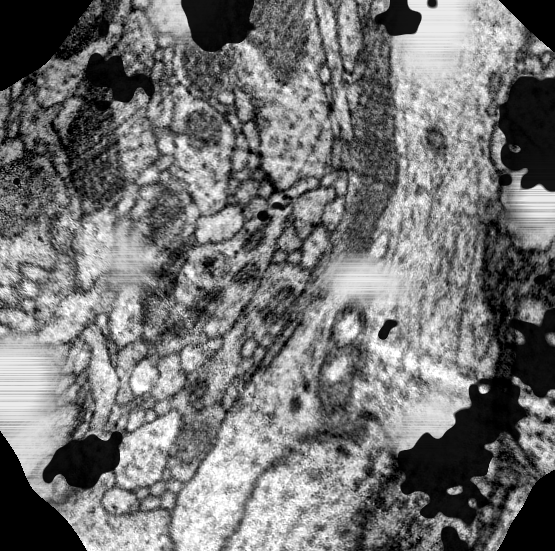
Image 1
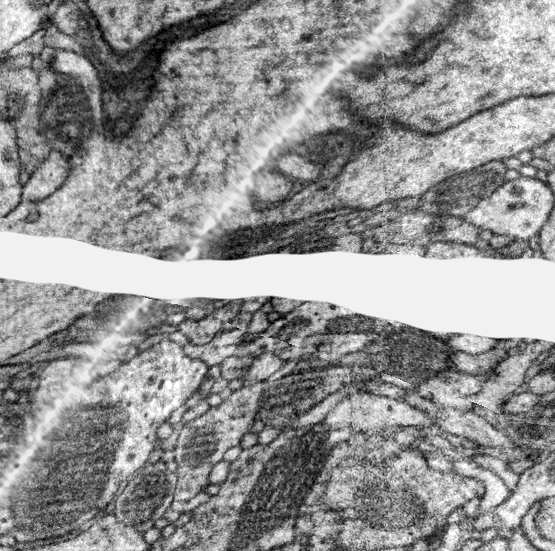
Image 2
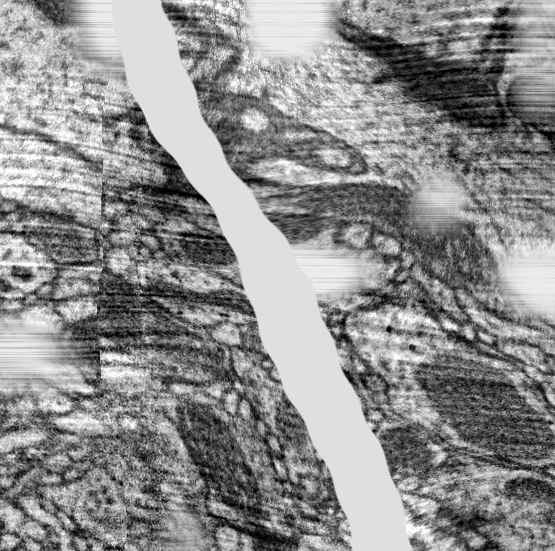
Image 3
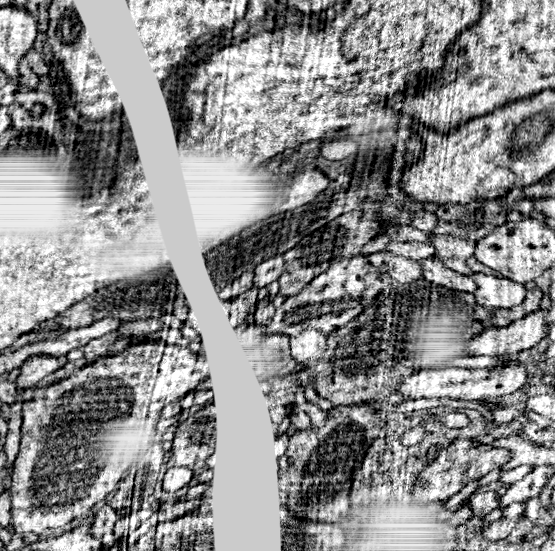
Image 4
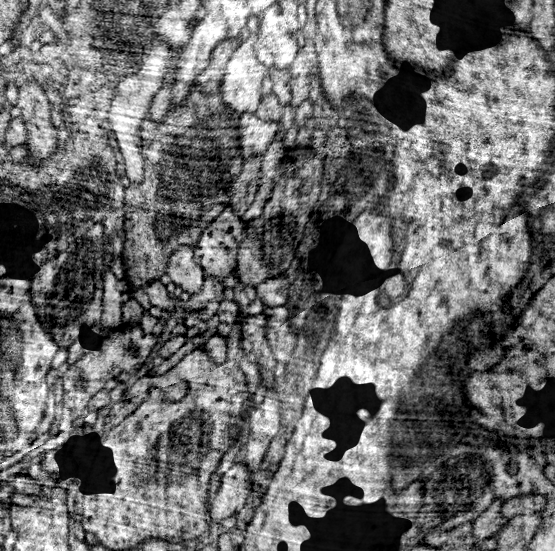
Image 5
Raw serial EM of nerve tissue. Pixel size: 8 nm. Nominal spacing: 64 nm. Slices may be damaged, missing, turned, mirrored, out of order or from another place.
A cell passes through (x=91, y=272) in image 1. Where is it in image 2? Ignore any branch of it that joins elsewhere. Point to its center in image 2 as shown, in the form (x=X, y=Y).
(x=369, y=413)

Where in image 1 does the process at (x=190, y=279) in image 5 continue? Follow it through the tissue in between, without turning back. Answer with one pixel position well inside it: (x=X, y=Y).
(x=217, y=228)

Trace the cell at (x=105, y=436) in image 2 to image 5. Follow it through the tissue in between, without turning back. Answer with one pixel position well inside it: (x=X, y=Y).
(x=121, y=502)

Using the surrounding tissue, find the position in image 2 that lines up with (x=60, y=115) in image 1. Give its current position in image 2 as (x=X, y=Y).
(x=276, y=543)

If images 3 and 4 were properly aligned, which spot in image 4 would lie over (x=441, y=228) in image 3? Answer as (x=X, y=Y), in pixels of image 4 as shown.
(x=143, y=285)

